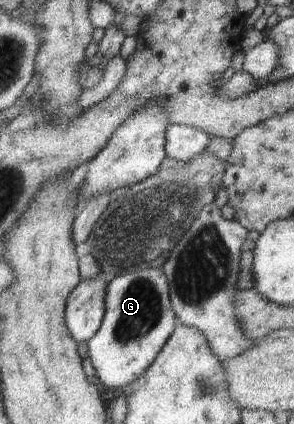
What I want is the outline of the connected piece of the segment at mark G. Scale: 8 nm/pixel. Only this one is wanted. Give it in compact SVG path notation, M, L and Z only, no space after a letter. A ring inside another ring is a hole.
M146 268L121 274L108 282L103 326L87 342L96 378L115 392L143 377L168 344L178 324L171 304L169 279L162 269Z

